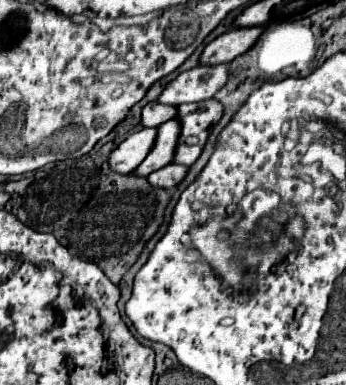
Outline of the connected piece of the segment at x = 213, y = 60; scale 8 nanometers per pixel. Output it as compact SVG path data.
M238 27L216 37L212 43L206 45L200 61L204 65L218 65L218 63L234 61L234 57L246 53L246 49L250 49L250 45L258 41L258 37L262 35L262 29L264 27Z

